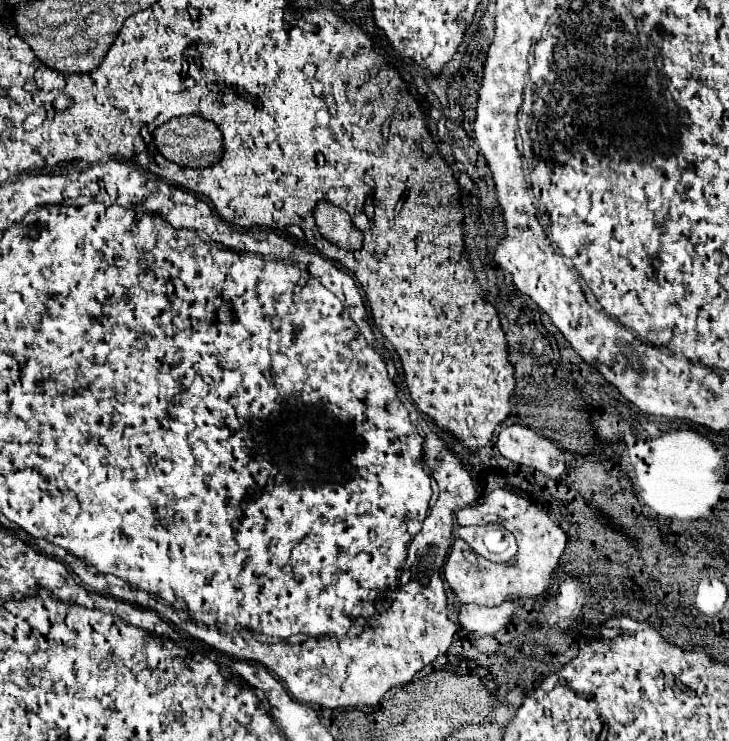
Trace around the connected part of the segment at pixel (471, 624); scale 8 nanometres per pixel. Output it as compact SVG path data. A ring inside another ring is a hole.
M505 602L499 608L471 608L471 604L461 604L457 608L457 618L467 632L487 636L497 634L507 624L511 624L515 608L517 602Z

